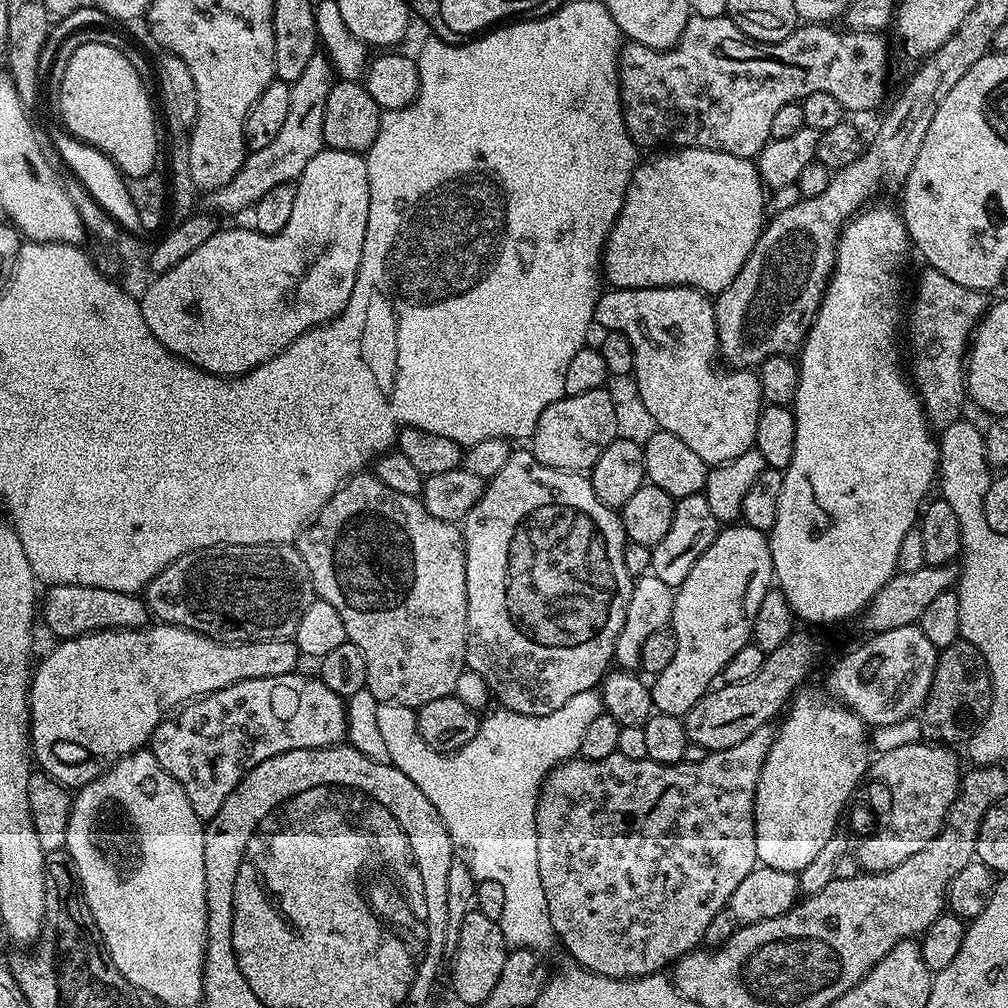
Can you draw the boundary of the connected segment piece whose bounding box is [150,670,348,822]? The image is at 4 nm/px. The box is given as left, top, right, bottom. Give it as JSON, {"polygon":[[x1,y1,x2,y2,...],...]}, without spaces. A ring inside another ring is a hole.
{"polygon":[[297,670,290,674,278,674,274,678,250,678,242,682,234,682,208,696,200,696,190,700,179,709,176,724,172,718,165,719,153,730,150,737,150,751,154,758,186,790,186,798,190,798,190,806,194,806,194,814,205,822,218,814,222,802,238,786,238,782,247,772,254,770,258,762,266,762,266,758,274,758,274,754,286,754,286,750,306,750,307,748,328,748,332,744,341,743,348,732,348,712,344,709,345,697,334,694,326,682,315,675,303,676]]}

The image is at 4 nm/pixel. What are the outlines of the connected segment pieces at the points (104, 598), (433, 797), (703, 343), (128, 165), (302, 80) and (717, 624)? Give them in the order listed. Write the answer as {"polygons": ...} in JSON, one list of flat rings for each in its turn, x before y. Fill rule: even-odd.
{"polygons":[[[54,584,42,596,42,624,60,640,71,636,81,636,87,632,101,632,111,628,142,628,149,623,148,605,139,595,118,590,102,590,98,586,78,586,77,584]],[[596,688,574,694,566,706,558,706,550,714,531,716,518,714,508,708,497,707,480,721,478,734,456,752,437,752,418,732,417,709,398,706,394,702,379,702,376,707,376,732,387,763,398,769,434,806,442,818,444,830,453,845,460,848,463,859,477,881,493,880,506,893,506,903,499,920,504,940,512,948,529,948,537,954,545,954,554,945,554,933,550,926,550,910,546,906,546,894,542,890,542,878,538,875,538,834,536,833,536,797,545,776,565,760,573,759,582,746,586,730,605,711,601,693]],[[684,284,665,288,609,287,601,291,596,299,592,319,597,325,601,324,601,329,620,332,630,342,636,359,636,388,640,391,640,400,649,418,656,423,659,431,682,438,682,442,686,442,686,446,690,446,690,450,694,450,694,454,698,454,698,458,709,466,730,462,755,445,758,414,764,404,760,377,752,370,716,372,716,306,711,295]],[[90,42,89,44,83,44,78,46,78,50,74,50,74,54,70,54,70,62,66,65,65,77,60,83,58,89,58,95,60,95,60,116,59,119,62,121,65,128,72,133,73,136,83,140,85,144,88,144,91,148,97,148,98,151,104,152,109,156,112,161,116,163,116,167,124,173,125,177,131,178,134,176,145,176,150,174,157,167,156,165,156,151,159,150,160,144,156,141,156,120,158,124,158,116,152,113,152,104,154,108,154,100,148,97,148,88,145,77,138,74,138,70,134,70,134,66,130,66,130,58,126,58,126,54,119,47,115,48,115,43,105,42,99,44,98,42]],[[317,54,314,58,310,58,310,63,305,66,304,71,296,81,290,86,290,111,286,114,286,119,284,125,279,128,278,135,274,138,274,142,270,142,270,146,266,146,262,150,257,152,248,152,244,157,242,166,238,170,238,174,234,174,234,178,230,178,230,182,226,182,226,186,222,186,217,192,207,193,206,200,208,200,207,211,212,214,221,214,220,212,225,212,226,215,232,216,235,212,247,213,257,202,262,198,262,194,267,194,269,190,274,190,274,186,282,186,283,184,290,184,299,180,302,170,306,170,306,166,310,166,310,158,314,158,319,152,323,152,326,145,324,142,324,135,322,134,322,122,326,118,326,98,330,98,330,90,334,83,334,71,332,69,332,64,328,60,328,57,324,54]],[[743,522,721,527,714,542,705,550,702,558,694,562,690,574,686,574,686,582,675,589,676,601,670,621,670,630,676,635,674,658,670,666,659,672,650,684,652,707,656,712,682,718,694,706,694,702,701,700,710,691,723,673,726,662,730,662,730,658,734,658,742,646,750,643,754,614,758,614,758,606,762,606,762,598,766,598,773,584,774,569,769,537]]]}

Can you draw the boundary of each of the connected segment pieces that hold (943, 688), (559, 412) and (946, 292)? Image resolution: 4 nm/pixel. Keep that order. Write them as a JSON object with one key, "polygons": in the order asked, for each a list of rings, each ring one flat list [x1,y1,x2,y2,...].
{"polygons":[[[956,640,937,653,934,682,918,714,921,739,945,746,967,743,977,726,988,716,991,705,992,679,981,651,972,643]],[[602,387,586,390,586,394,564,396,542,410,542,418,538,418,538,426,534,426,534,434,530,437,530,451,542,466,567,472,587,473,591,470,602,450,618,439,616,427,620,420,616,417,616,404,608,391,607,387]],[[925,267,923,271,916,288,916,301,912,304,912,321,906,324,906,332,908,328,912,335,910,376,920,393,929,425,942,430,961,419,960,407,964,400,966,404,966,357,970,341,990,307,990,300,985,293,960,286,938,270]]]}

